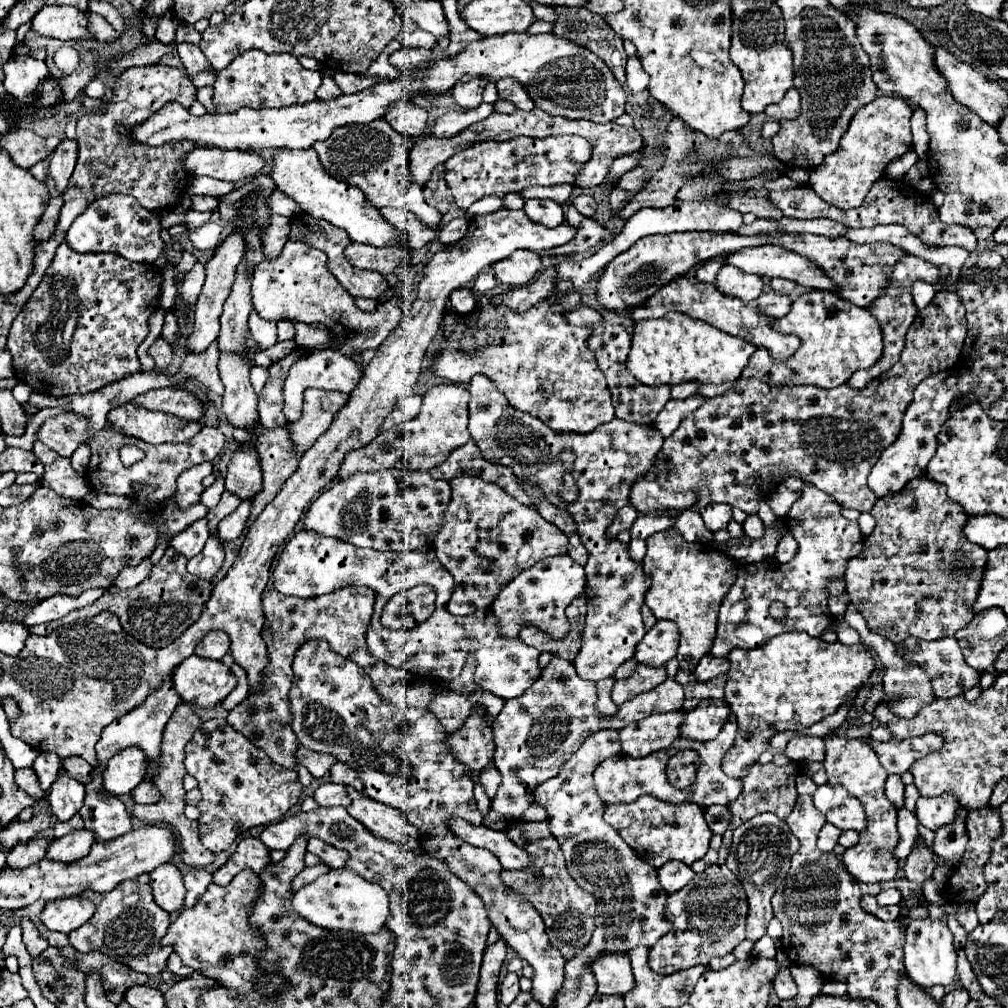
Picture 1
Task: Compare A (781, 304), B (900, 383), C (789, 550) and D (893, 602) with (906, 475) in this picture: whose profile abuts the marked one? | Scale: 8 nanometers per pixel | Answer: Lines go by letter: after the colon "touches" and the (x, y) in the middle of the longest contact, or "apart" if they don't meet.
A: apart
B: touches (899, 431)
C: apart
D: touches (902, 488)

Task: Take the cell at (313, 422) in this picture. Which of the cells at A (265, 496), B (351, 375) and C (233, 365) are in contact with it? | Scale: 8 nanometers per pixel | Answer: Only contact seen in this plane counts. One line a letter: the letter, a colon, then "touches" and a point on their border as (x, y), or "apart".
A: touches (291, 442)
B: touches (320, 389)
C: apart

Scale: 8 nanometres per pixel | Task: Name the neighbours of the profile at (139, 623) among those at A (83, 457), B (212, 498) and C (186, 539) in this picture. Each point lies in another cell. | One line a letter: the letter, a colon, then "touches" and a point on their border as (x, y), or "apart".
A: apart
B: touches (219, 500)
C: touches (177, 550)

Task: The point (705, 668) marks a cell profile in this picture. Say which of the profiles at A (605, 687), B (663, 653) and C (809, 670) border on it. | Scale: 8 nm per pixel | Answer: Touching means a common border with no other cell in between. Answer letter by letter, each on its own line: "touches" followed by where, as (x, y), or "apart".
A: apart
B: apart
C: touches (729, 664)

